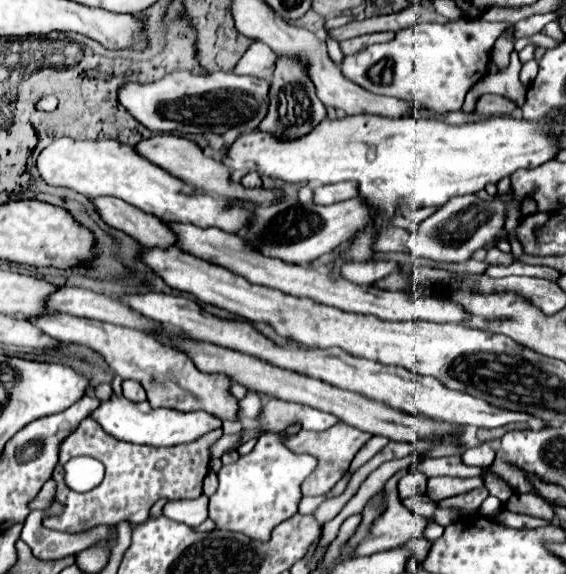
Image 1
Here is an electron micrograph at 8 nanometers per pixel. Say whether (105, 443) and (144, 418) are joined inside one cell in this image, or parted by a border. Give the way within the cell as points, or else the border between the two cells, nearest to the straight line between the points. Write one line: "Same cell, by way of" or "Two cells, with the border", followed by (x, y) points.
Two cells, with the border (90, 417), (101, 423), (105, 432), (123, 442), (156, 447), (188, 444), (222, 427)

